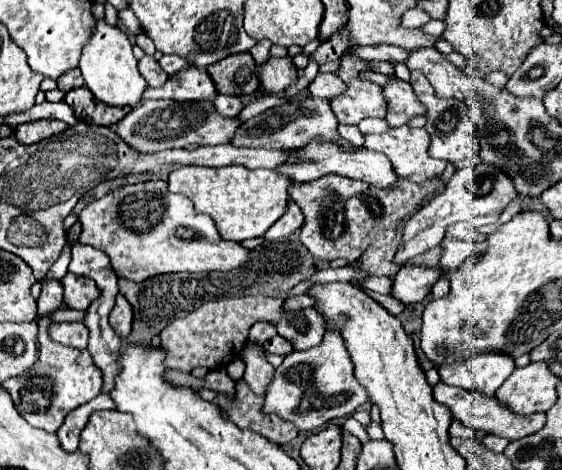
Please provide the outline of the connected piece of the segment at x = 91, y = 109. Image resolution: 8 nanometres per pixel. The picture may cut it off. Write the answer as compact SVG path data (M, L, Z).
M78 87L74 91L70 91L64 101L78 113L80 121L86 123L94 123L94 125L114 125L118 123L122 117L126 117L130 113L130 107L112 107L106 105L102 101L98 101L96 97L92 97L92 93L86 87Z

